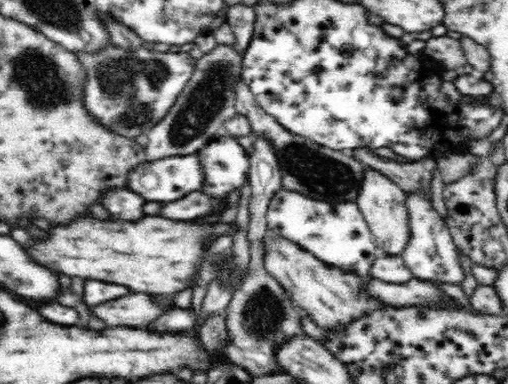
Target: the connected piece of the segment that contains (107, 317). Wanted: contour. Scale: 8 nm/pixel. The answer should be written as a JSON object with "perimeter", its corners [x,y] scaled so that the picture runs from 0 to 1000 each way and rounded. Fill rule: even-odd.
{"perimeter":[[[254,766],[207,786],[199,797],[187,797],[183,813],[211,852],[266,849],[266,854],[278,849],[289,854],[293,839],[325,818],[325,807],[309,802],[309,781],[301,781],[293,766]]]}

